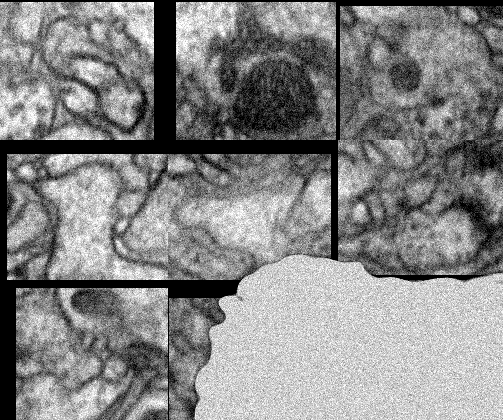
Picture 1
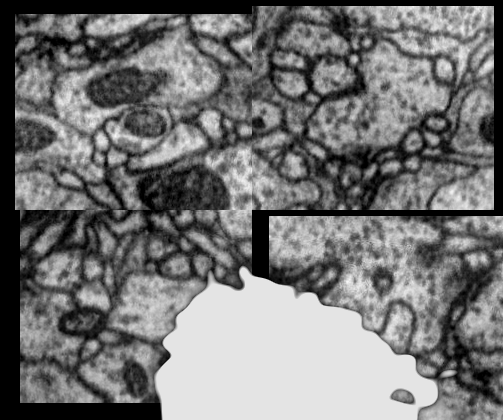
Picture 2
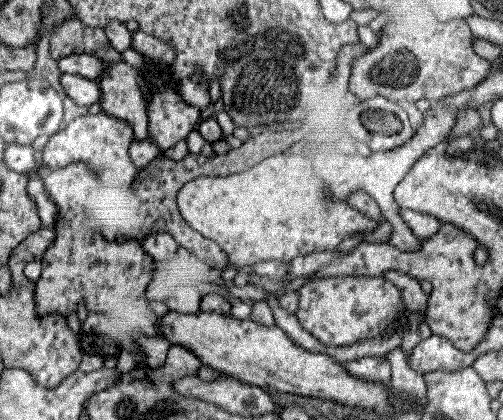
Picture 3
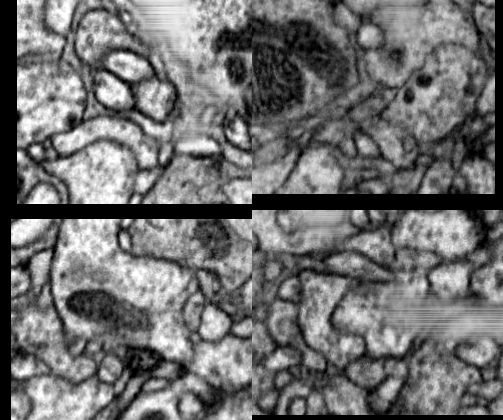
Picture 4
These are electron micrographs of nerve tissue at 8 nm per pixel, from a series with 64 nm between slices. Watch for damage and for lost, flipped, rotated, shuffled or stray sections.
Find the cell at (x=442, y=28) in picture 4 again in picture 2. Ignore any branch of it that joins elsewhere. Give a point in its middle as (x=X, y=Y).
(x=164, y=68)

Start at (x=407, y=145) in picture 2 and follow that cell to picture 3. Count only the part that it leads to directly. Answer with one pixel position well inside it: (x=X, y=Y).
(x=197, y=145)

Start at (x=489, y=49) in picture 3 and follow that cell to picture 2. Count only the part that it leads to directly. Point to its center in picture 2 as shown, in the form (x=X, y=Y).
(x=221, y=52)

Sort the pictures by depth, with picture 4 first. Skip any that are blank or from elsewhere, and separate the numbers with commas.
4, 1, 3, 2

